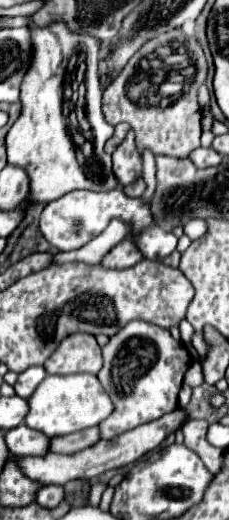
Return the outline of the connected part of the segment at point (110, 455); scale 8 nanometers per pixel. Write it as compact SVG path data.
M174 409L172 413L166 413L164 417L152 421L152 423L146 423L146 425L140 425L128 433L122 433L118 435L116 439L110 439L110 441L98 441L96 445L80 451L80 453L74 453L74 455L56 455L56 453L46 453L46 455L40 455L40 457L16 457L18 465L20 465L20 471L40 483L40 485L66 485L68 481L74 481L74 479L92 479L92 477L98 477L110 469L120 469L120 467L126 467L126 465L132 465L136 463L142 455L146 455L148 451L156 449L162 439L166 439L170 433L174 433L184 421L184 411L182 409Z

